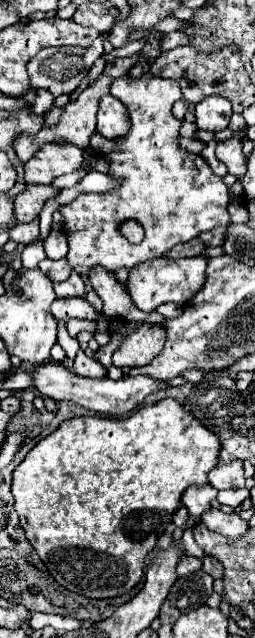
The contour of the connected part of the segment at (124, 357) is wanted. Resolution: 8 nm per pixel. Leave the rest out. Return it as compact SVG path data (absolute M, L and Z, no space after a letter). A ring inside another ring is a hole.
M121 321L117 325L117 329L111 331L111 335L125 335L123 343L113 353L113 365L119 367L119 369L121 367L143 367L143 365L151 363L165 345L165 329L161 325L149 325L149 323L143 323L143 321ZM127 325L135 325L137 329L127 333Z

